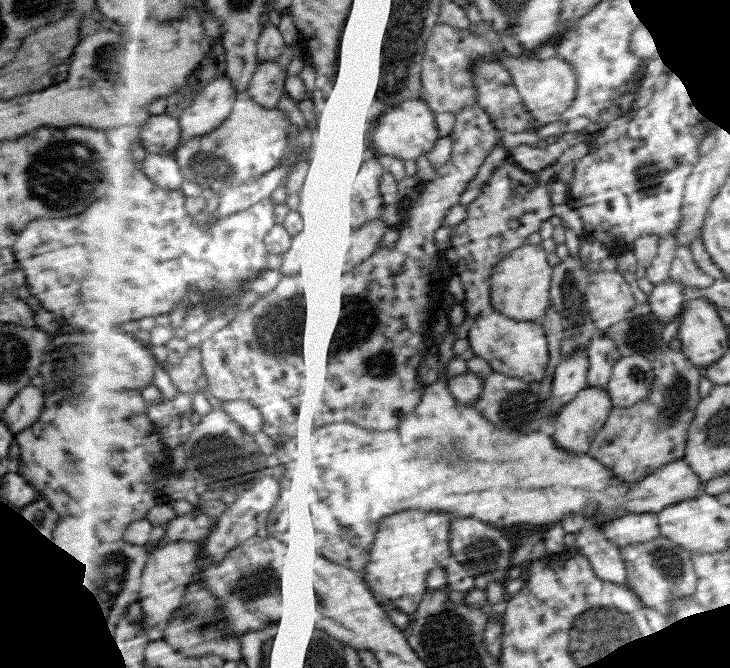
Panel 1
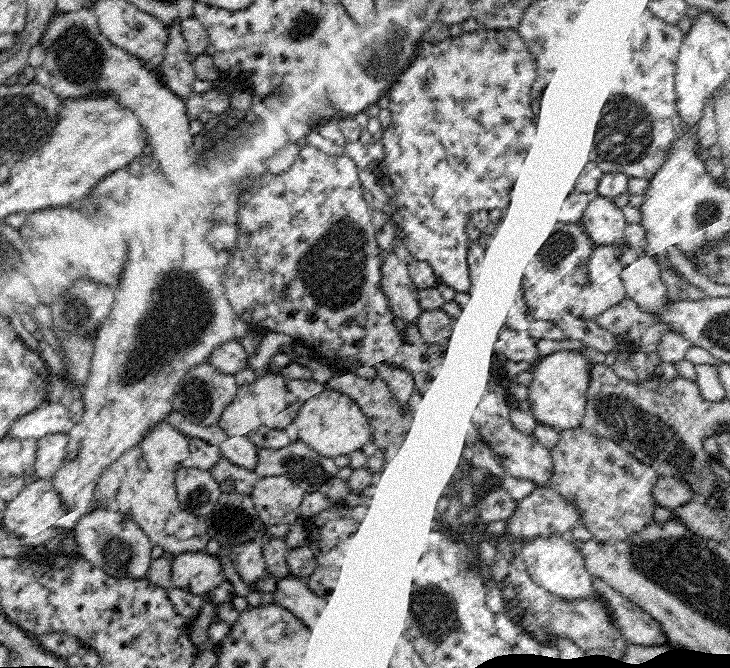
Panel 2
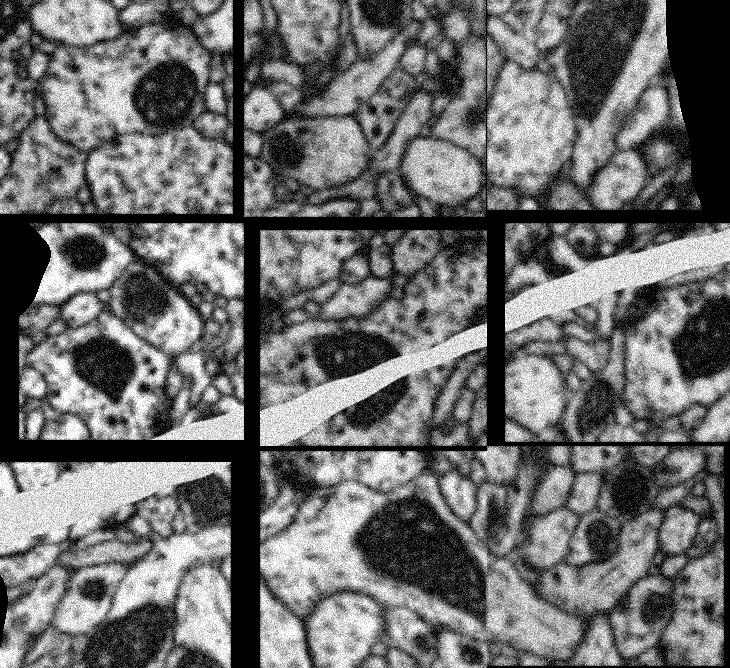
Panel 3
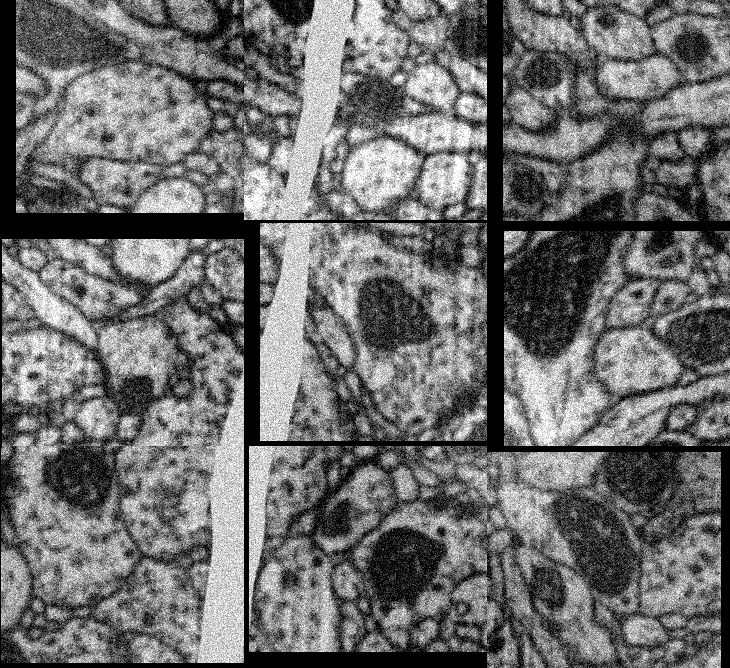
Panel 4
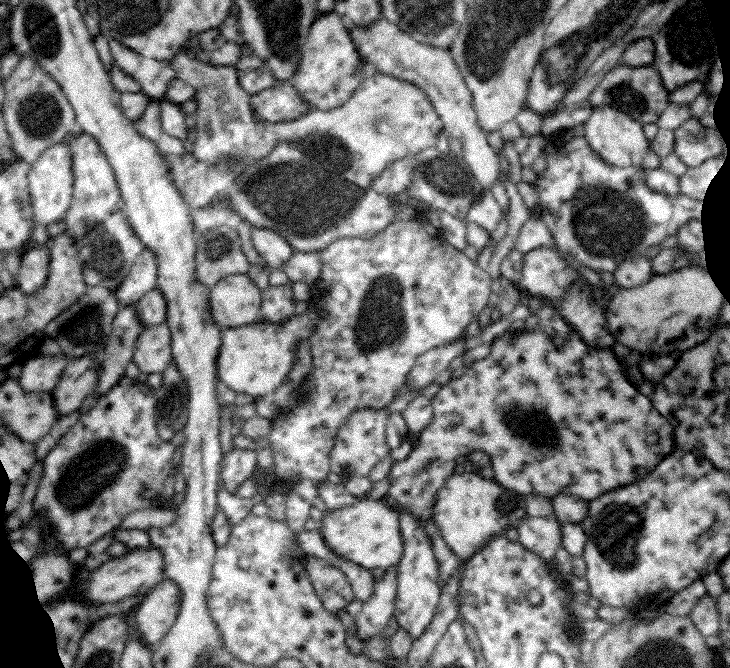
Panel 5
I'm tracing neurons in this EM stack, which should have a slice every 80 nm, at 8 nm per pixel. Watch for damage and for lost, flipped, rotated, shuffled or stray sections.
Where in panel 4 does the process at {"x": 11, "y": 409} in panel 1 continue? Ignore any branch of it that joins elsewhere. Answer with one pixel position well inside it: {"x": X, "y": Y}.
{"x": 347, "y": 584}

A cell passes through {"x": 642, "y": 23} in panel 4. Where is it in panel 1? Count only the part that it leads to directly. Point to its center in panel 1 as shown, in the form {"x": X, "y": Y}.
{"x": 715, "y": 442}

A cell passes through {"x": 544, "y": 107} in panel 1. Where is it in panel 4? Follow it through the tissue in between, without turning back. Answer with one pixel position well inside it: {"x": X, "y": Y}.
{"x": 189, "y": 6}

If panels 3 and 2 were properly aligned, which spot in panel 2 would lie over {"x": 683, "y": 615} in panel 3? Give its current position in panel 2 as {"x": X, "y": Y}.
{"x": 104, "y": 579}

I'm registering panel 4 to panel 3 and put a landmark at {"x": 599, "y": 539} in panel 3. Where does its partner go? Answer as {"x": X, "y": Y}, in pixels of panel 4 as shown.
{"x": 540, "y": 75}

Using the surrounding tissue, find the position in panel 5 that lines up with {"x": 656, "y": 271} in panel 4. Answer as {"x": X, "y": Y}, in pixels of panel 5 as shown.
{"x": 236, "y": 95}

